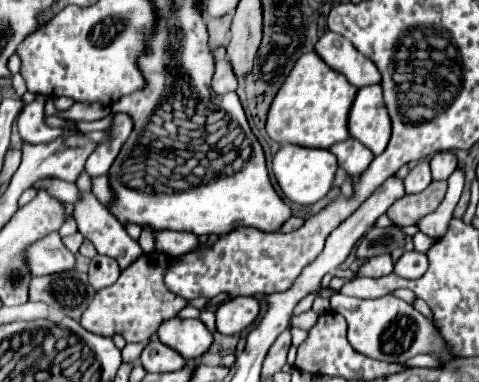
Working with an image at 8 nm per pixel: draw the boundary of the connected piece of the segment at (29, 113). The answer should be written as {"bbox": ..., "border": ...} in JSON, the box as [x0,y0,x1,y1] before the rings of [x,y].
{"bbox":[17,96,64,144],"border":[[[37,96],[19,114],[17,126],[19,126],[23,142],[27,142],[27,144],[51,142],[64,133],[61,128],[51,128],[45,124],[45,102],[47,100],[49,100],[47,96]]]}

